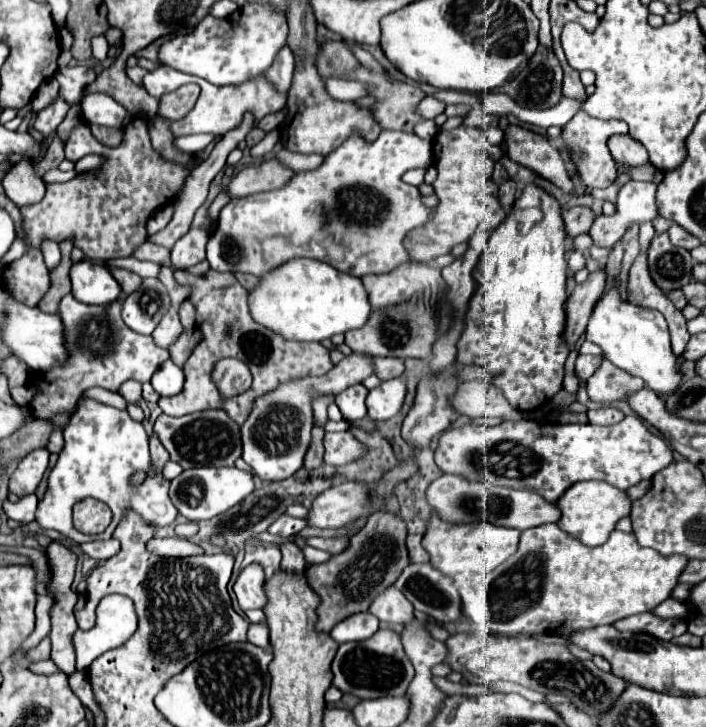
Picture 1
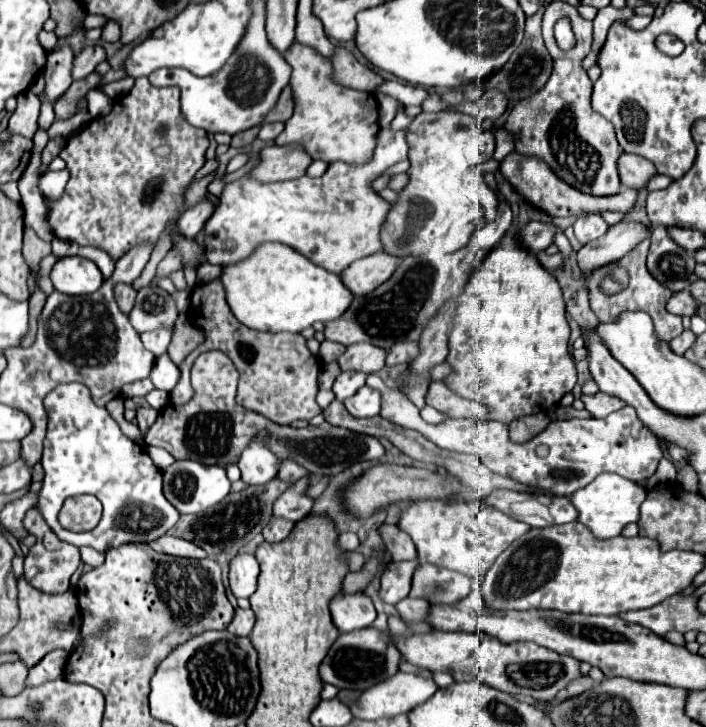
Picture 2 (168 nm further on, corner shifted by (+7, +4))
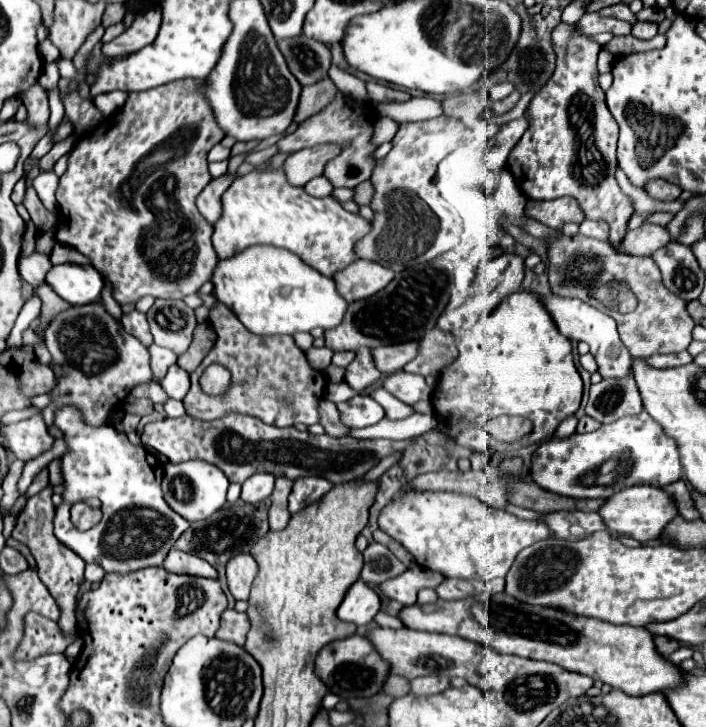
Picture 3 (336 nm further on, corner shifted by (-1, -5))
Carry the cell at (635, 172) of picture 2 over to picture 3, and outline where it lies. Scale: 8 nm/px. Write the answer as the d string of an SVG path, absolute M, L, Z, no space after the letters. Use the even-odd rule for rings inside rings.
M652 181L646 187L646 193L656 199L656 201L676 201L682 193L680 187L674 187L672 183L664 183L664 181Z

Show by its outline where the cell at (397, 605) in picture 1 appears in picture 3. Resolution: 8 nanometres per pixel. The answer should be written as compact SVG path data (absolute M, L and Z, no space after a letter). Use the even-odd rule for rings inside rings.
M412 567L412 569L406 569L402 575L380 583L378 587L388 599L394 599L400 605L408 607L408 605L416 603L416 593L422 587L436 589L442 581L444 581L444 577L440 573L434 573L434 571L428 571L422 567Z

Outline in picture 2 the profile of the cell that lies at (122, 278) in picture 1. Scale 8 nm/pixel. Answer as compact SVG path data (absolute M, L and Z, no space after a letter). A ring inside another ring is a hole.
M118 282L114 286L114 294L116 294L116 302L120 306L120 310L124 314L128 314L128 310L134 306L134 298L136 298L136 290L132 288L132 284L122 284Z

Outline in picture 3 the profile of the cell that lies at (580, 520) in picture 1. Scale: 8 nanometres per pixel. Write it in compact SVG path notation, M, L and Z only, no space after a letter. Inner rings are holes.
M634 485L634 487L622 489L616 495L612 495L610 499L606 499L606 503L600 507L598 513L604 515L604 521L608 523L610 533L628 535L640 543L646 543L646 541L658 539L664 533L666 525L678 515L678 505L676 505L676 499L660 487Z

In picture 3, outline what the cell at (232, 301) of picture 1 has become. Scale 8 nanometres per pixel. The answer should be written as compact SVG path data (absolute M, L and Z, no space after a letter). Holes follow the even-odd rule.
M218 303L210 309L210 323L218 335L214 349L206 355L206 359L192 373L192 387L184 397L186 413L200 421L220 419L230 413L244 413L250 417L258 417L264 423L276 427L288 425L314 425L318 423L318 401L324 395L326 375L308 365L304 351L300 351L290 335L254 335L238 321L228 307ZM212 363L226 367L232 373L232 383L224 395L206 395L200 389L200 375Z

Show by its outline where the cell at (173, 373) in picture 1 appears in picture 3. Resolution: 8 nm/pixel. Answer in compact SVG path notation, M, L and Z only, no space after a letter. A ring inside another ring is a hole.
M172 365L160 385L166 389L166 393L172 399L184 399L190 389L190 375L184 369L180 369L178 365Z

